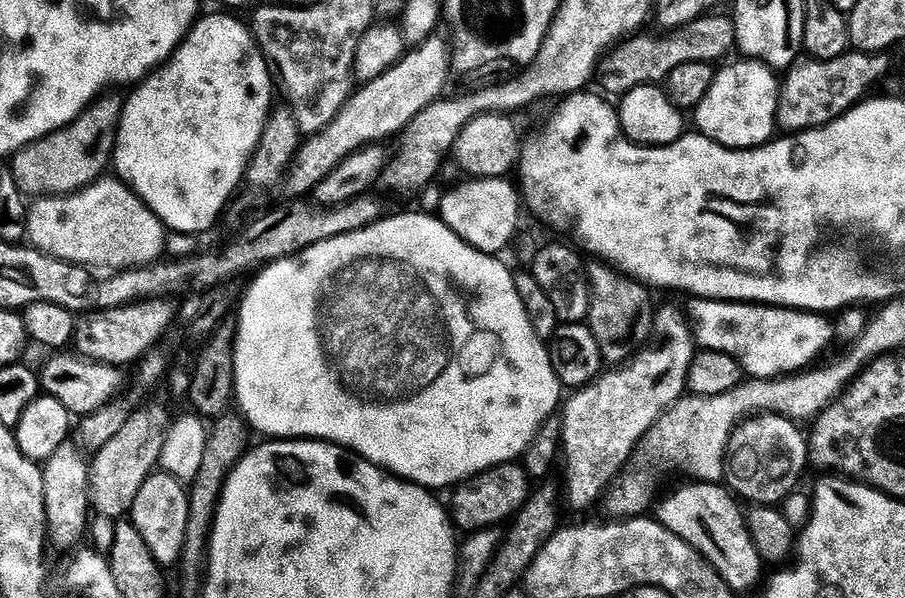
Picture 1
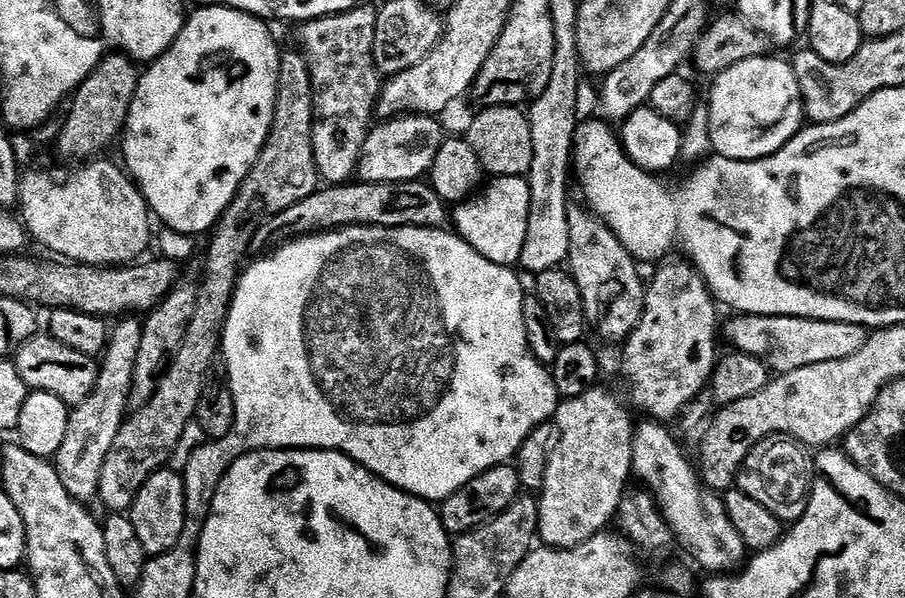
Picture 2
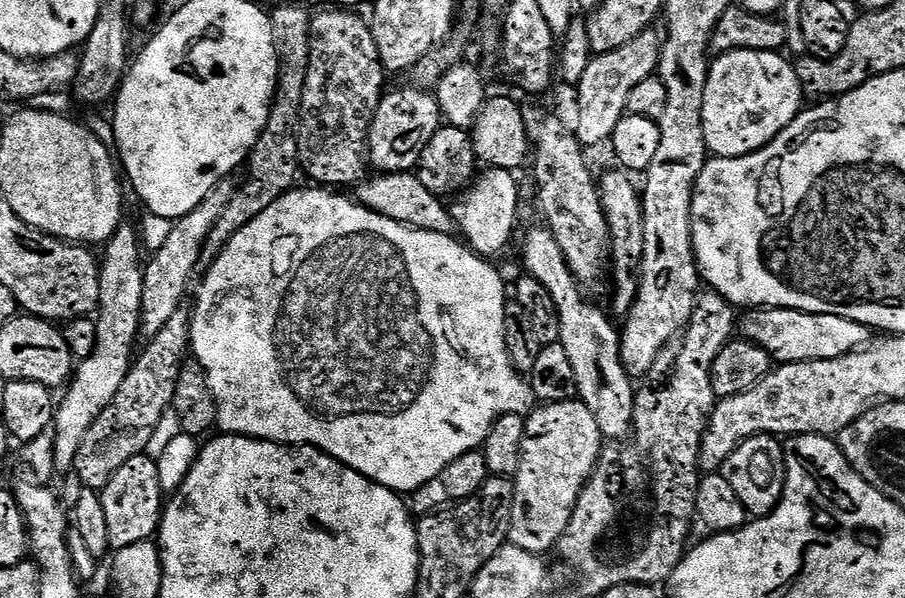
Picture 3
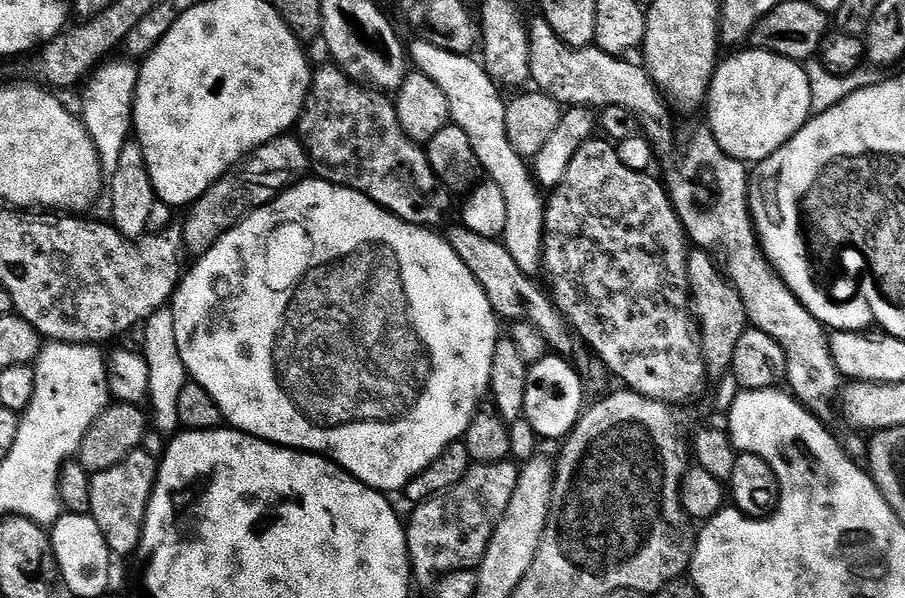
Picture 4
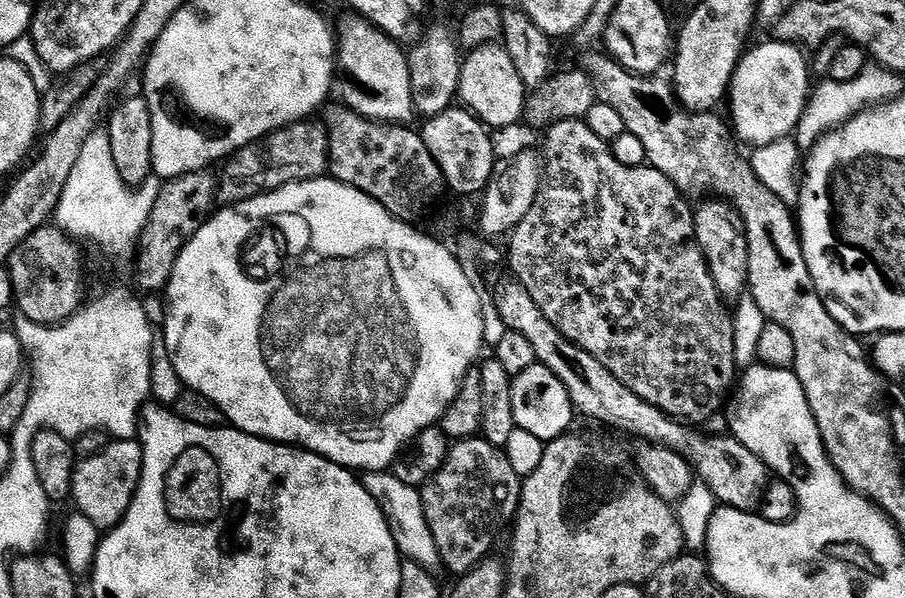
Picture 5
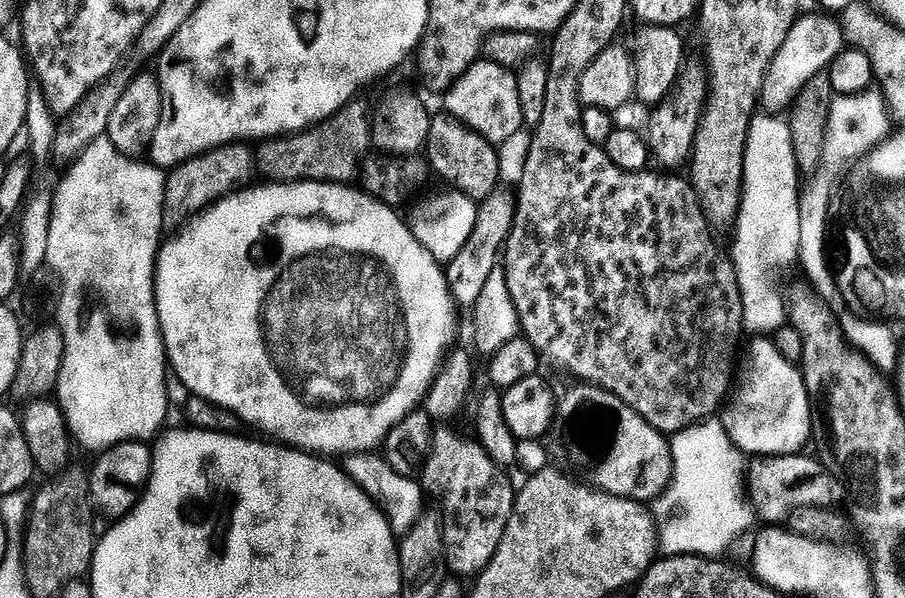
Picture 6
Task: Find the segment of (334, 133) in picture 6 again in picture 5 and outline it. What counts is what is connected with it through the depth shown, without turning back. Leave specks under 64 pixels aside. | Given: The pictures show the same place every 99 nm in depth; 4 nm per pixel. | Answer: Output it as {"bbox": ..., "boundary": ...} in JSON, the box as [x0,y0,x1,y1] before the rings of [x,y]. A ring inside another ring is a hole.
{"bbox":[219,122,330,206],"boundary":[[[297,122],[279,128],[277,132],[263,136],[235,153],[227,165],[229,168],[225,180],[223,177],[219,181],[219,199],[231,206],[299,180],[321,179],[330,168],[330,137],[323,123],[308,123],[312,122]]]}

